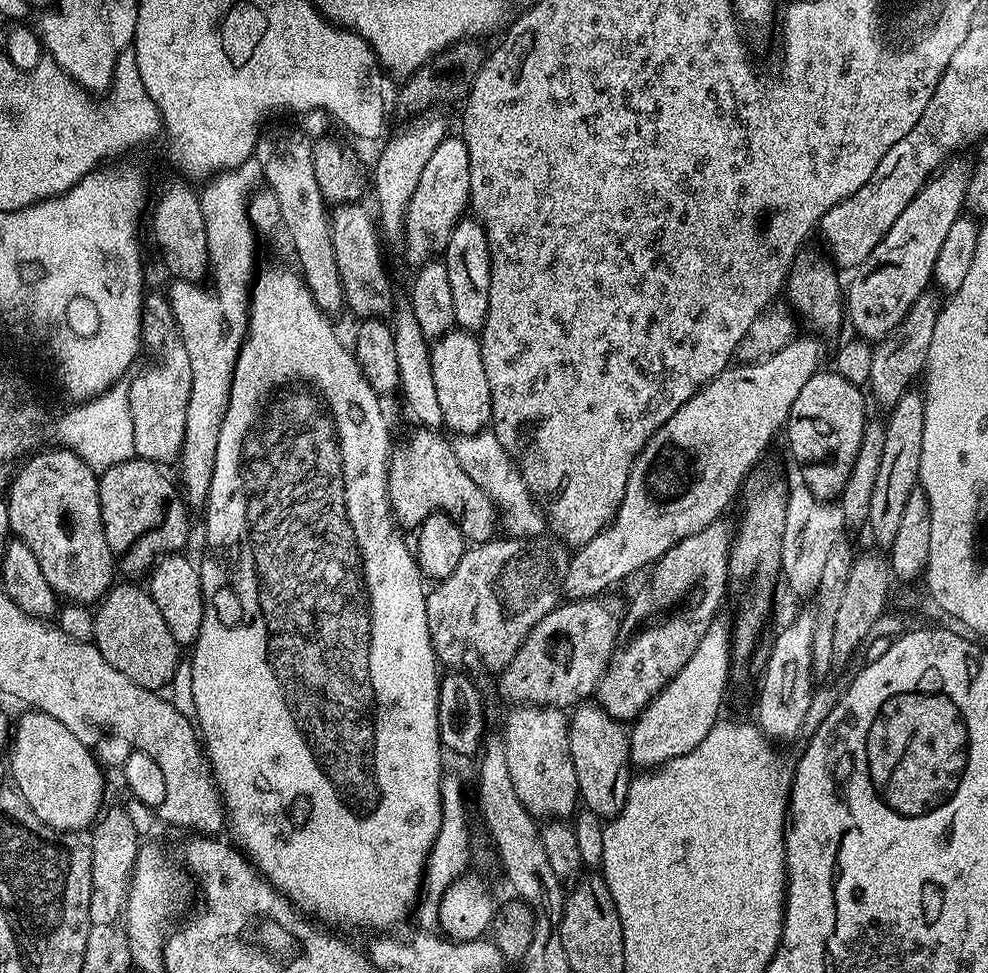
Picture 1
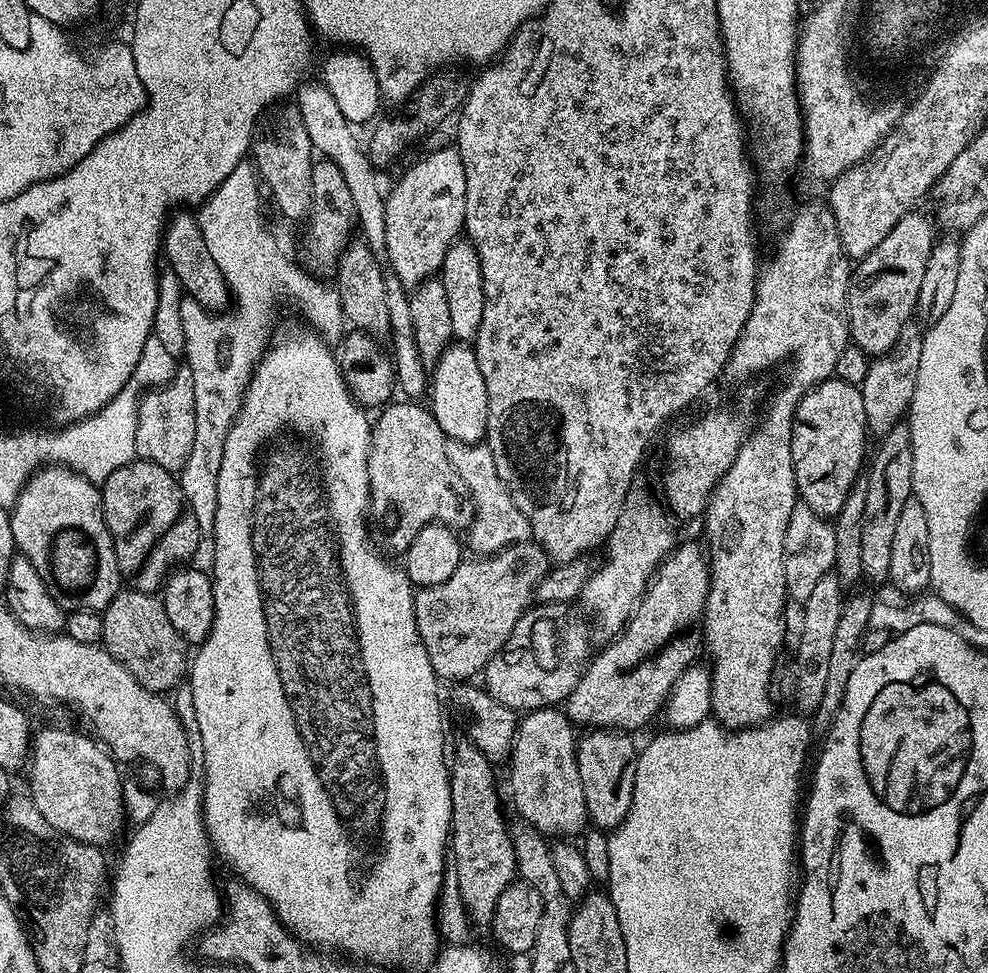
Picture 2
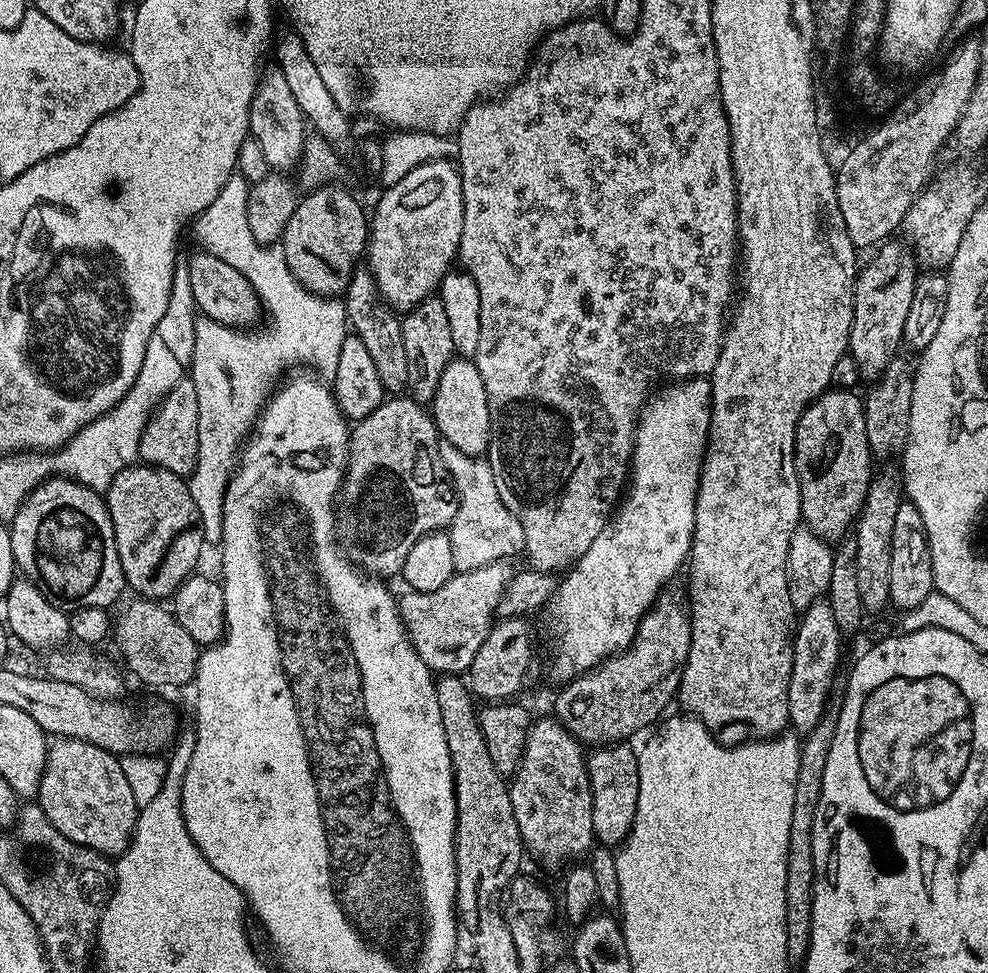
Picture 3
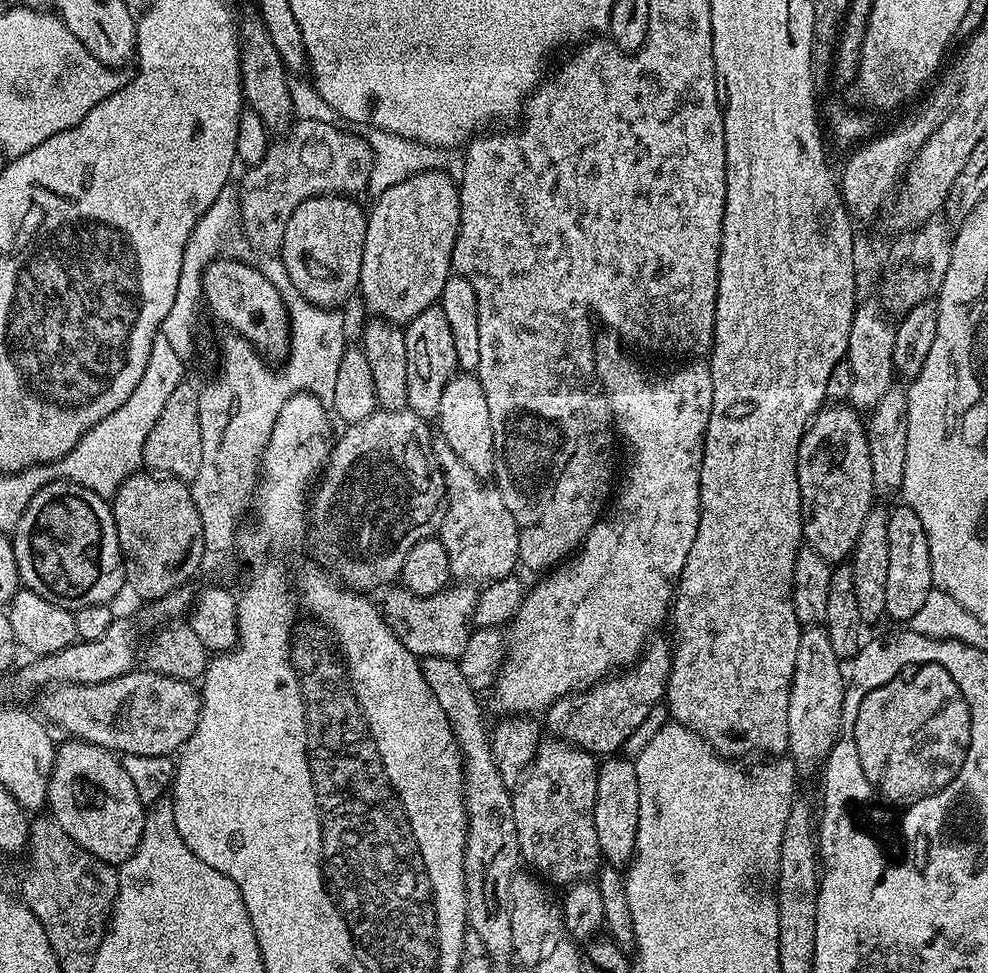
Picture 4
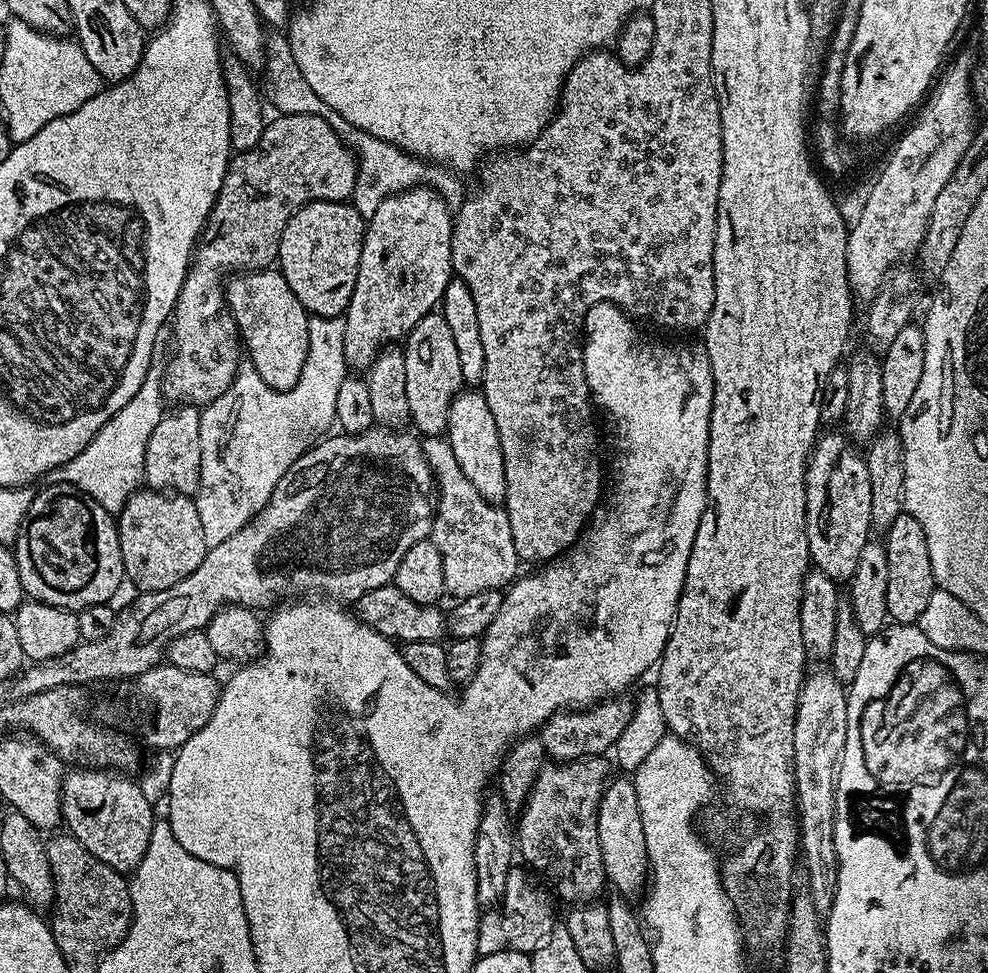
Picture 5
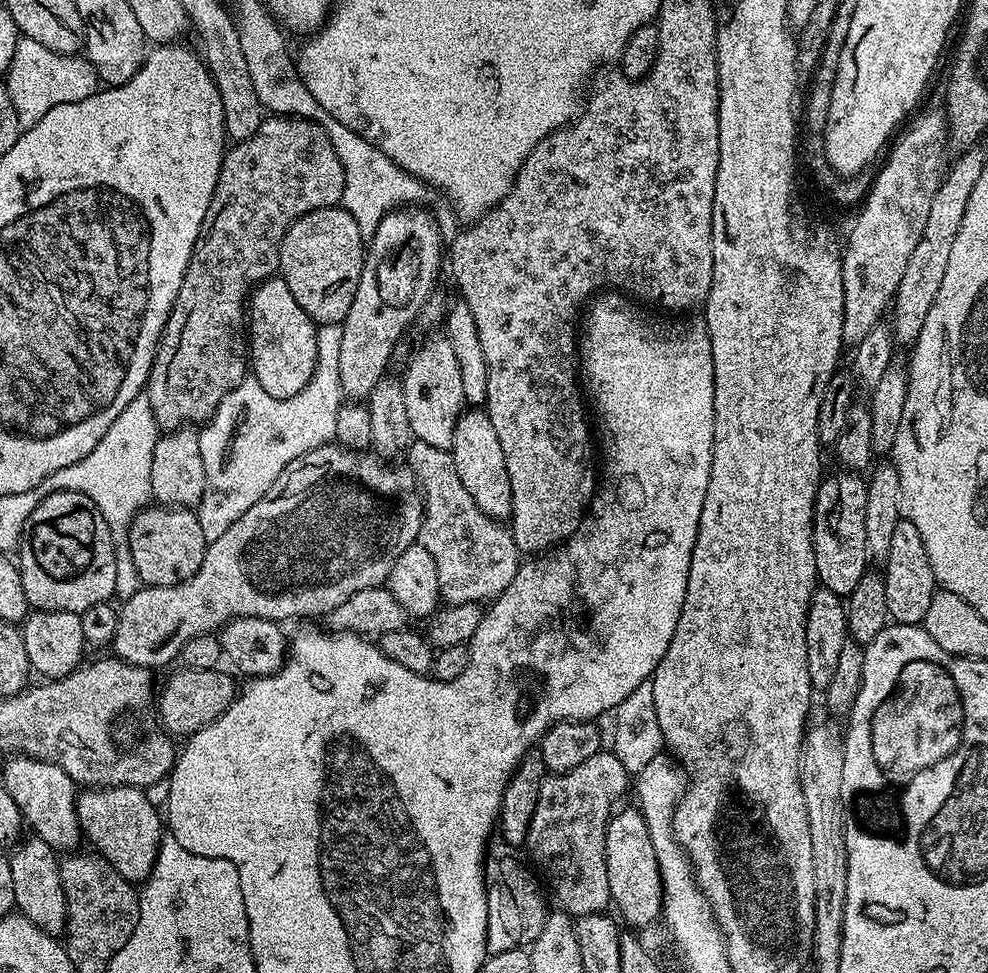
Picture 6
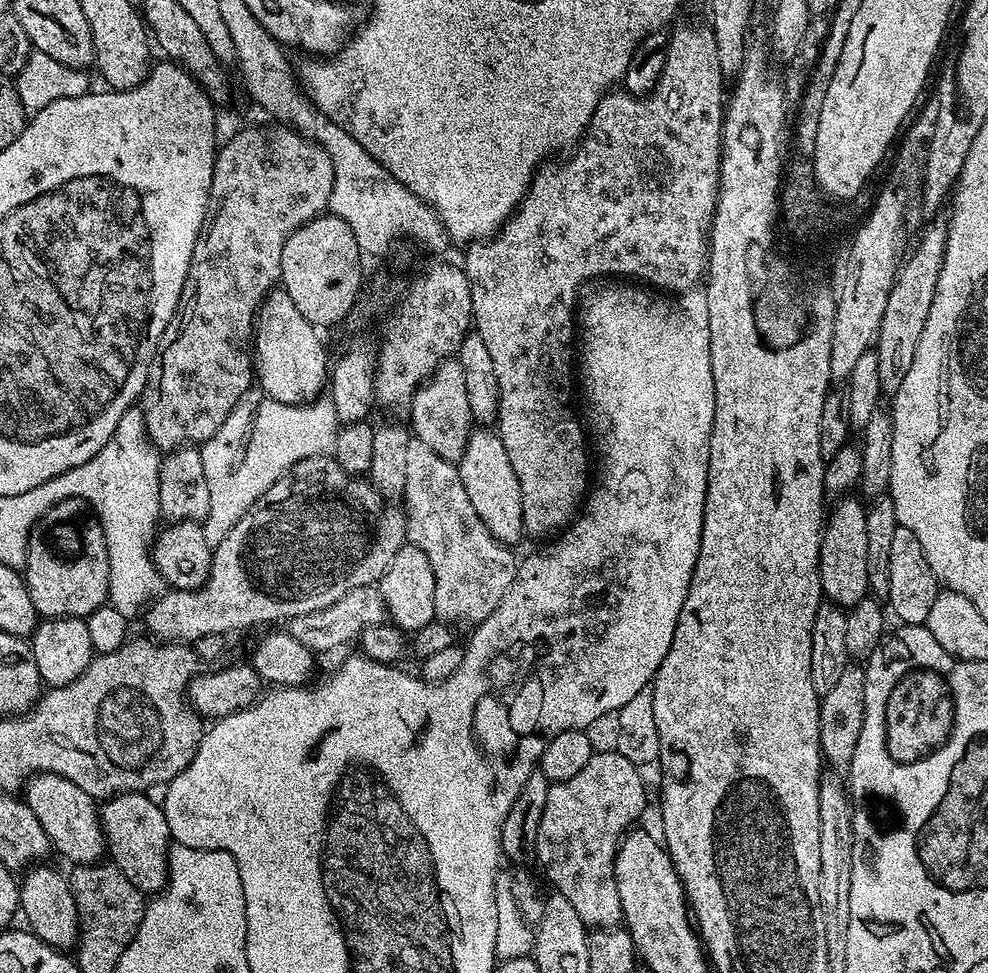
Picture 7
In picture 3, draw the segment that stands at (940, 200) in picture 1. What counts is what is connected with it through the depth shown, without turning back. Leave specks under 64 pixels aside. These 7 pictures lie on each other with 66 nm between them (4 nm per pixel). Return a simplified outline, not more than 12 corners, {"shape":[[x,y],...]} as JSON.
{"shape":[[892,238],[859,269],[848,352],[874,382],[901,351],[918,265]]}

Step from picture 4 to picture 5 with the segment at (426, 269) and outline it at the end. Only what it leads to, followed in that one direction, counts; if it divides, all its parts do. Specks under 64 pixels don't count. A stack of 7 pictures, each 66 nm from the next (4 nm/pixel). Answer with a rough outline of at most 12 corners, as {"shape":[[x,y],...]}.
{"shape":[[435,189],[367,217],[344,353],[367,370],[439,305],[454,216]]}

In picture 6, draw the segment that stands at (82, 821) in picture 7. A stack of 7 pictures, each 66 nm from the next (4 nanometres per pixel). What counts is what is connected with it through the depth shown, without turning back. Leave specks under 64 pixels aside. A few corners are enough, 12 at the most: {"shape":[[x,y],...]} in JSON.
{"shape":[[13,755],[2,786],[57,853],[79,849],[78,785],[66,770]]}

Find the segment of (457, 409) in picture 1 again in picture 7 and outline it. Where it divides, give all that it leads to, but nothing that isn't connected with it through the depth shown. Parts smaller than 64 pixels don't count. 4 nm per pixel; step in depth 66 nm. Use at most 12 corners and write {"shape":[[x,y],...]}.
{"shape":[[473,430],[458,467],[492,537],[525,539],[522,490],[499,431]]}

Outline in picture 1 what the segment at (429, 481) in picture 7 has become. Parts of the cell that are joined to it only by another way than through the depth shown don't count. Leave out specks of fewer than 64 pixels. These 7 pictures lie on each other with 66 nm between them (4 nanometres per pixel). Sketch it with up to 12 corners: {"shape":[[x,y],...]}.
{"shape":[[490,430],[452,440],[512,538],[545,531],[514,461]]}

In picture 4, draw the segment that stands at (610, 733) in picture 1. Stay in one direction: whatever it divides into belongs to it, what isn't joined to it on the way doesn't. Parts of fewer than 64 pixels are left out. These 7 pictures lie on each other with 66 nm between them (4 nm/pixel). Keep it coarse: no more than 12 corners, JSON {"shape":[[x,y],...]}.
{"shape":[[635,759],[599,761],[594,830],[623,869],[638,838]]}

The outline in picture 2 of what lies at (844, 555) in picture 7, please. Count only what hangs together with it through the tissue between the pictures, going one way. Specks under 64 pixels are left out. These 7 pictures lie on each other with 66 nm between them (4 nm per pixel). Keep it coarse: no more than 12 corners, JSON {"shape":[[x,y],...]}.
{"shape":[[857,385],[813,386],[792,419],[799,499],[834,518],[870,441]]}

